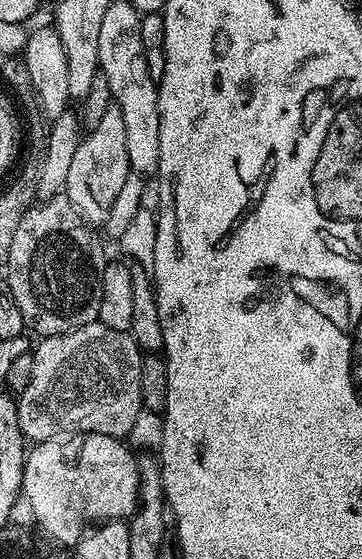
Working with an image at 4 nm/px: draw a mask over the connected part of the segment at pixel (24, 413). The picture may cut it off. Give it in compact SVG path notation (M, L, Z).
M92 321L60 337L41 337L32 350L31 383L16 398L19 427L33 443L71 433L128 438L141 404L143 351L132 336Z

